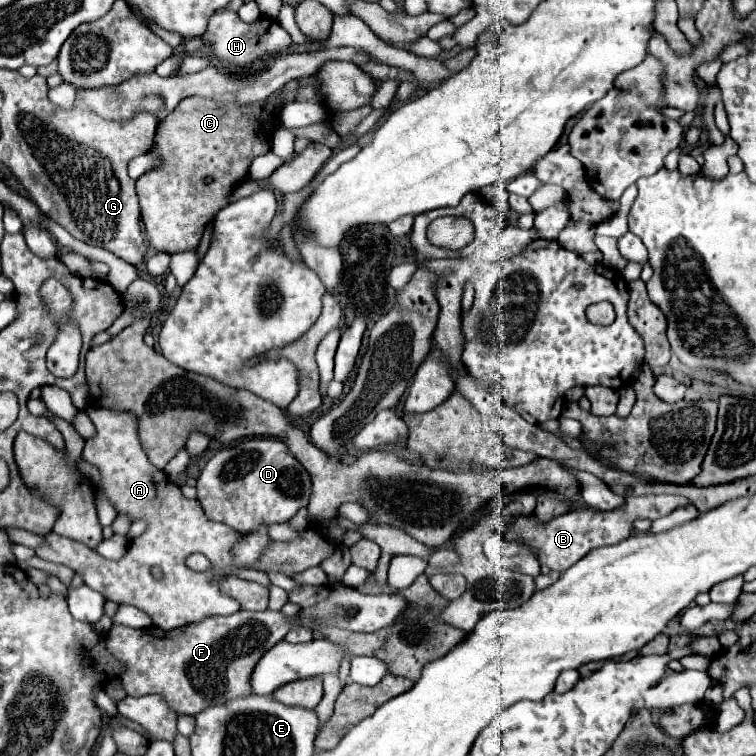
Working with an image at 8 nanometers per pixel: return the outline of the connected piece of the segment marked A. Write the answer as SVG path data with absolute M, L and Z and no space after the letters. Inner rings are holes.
M90 407L86 409L86 413L96 427L96 437L86 441L82 457L100 469L102 489L116 511L126 513L130 518L146 519L148 529L140 537L130 541L126 555L118 561L104 559L90 547L66 537L58 537L56 533L46 535L46 545L42 545L36 555L40 559L62 563L82 573L84 583L102 593L104 599L138 607L140 611L150 615L156 627L164 631L198 623L210 615L230 615L238 611L238 601L224 597L224 593L220 593L218 589L218 583L212 581L224 577L230 569L236 567L230 557L230 547L240 533L230 529L228 525L210 521L196 499L186 499L180 493L180 487L170 483L160 469L154 469L154 465L150 465L136 435L134 415ZM190 553L206 555L216 567L204 573L188 569L184 565L184 557L188 557ZM154 565L158 565L164 573L160 581L150 575L150 567Z

